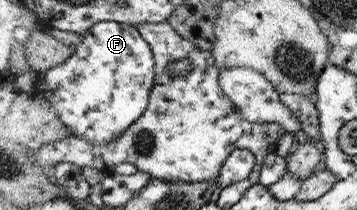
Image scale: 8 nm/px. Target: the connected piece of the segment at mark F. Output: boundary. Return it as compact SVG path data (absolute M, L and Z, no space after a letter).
M101 22L84 36L85 42L75 48L75 54L69 61L40 74L36 93L43 94L58 109L64 126L70 127L70 137L81 136L106 144L124 134L149 109L152 91L158 81L156 55L138 27L128 23Z

